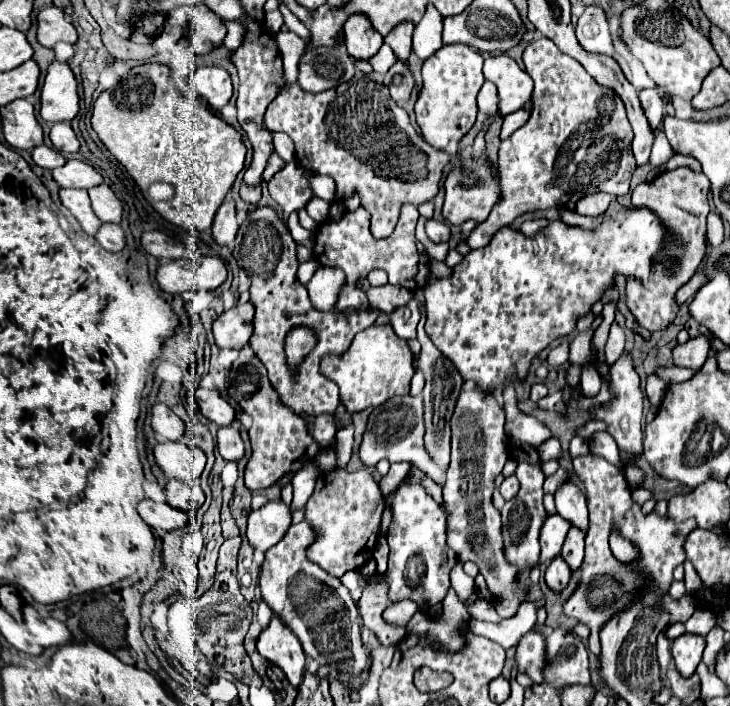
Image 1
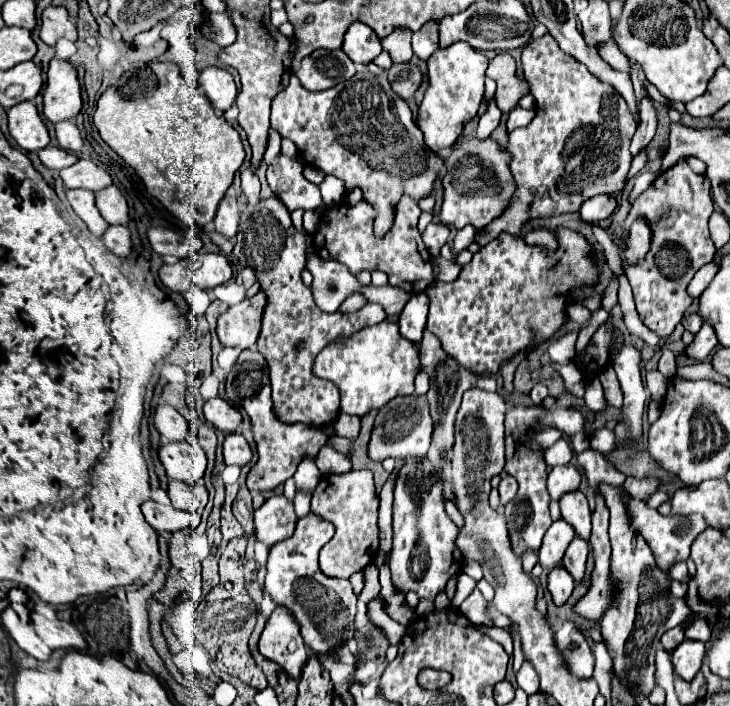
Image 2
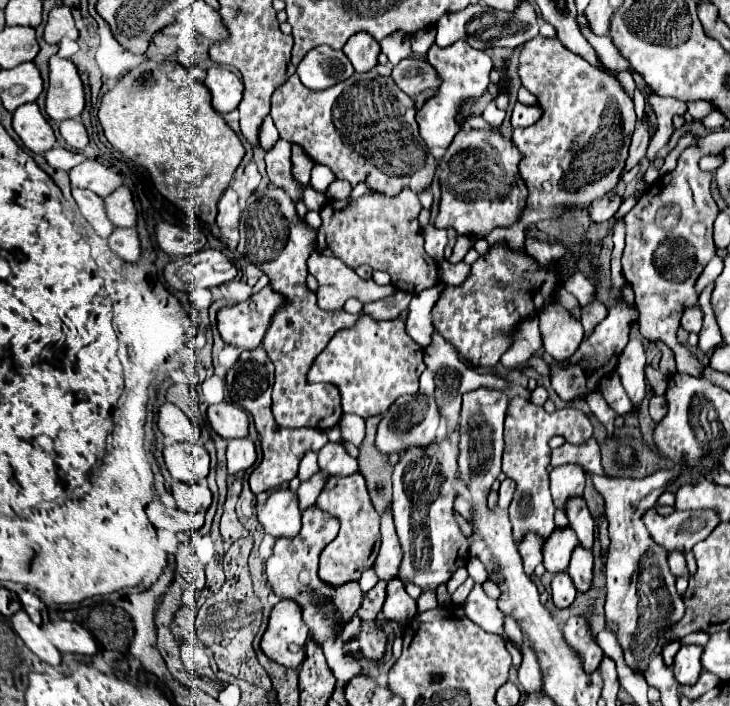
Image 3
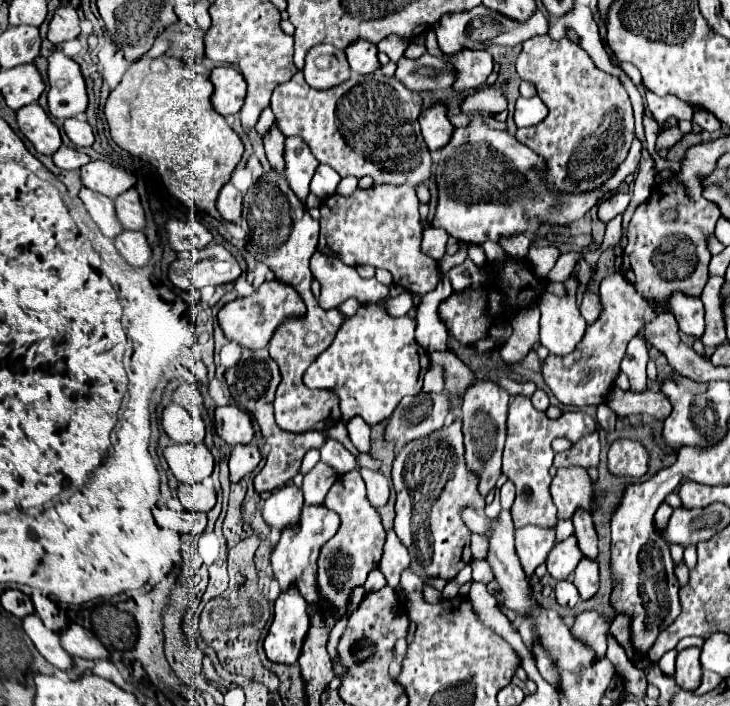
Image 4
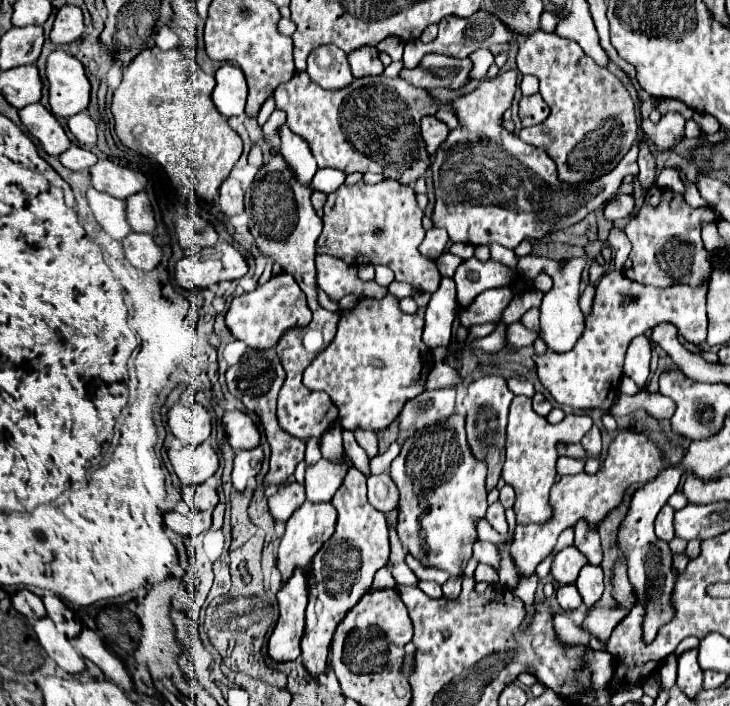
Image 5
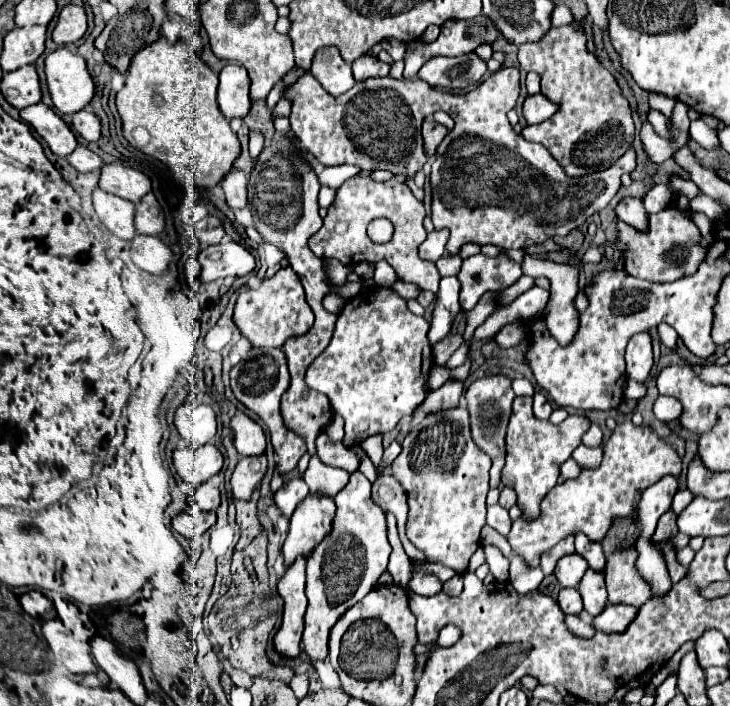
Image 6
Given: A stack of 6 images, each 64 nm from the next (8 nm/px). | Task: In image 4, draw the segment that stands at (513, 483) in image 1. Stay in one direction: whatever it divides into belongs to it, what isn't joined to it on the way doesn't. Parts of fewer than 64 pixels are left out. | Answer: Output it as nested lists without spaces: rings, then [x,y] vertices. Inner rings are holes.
[[[510,480],[500,488],[500,500],[502,500],[502,510],[510,510],[514,502],[514,484]]]

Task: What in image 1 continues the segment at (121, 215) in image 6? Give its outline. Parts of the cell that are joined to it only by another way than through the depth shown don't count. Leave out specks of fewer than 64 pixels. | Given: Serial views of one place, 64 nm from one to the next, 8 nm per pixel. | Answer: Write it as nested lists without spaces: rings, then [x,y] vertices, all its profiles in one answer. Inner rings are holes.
[[[60,188],[60,202],[64,208],[68,208],[72,212],[72,216],[80,222],[82,230],[90,236],[96,234],[96,228],[102,224],[92,208],[90,208],[90,200],[86,196],[86,190],[66,190],[66,188]]]

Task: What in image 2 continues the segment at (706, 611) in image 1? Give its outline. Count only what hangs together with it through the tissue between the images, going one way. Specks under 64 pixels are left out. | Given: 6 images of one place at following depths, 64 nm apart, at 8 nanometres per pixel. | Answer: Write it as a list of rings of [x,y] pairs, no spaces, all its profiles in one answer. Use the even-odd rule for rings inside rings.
[[[696,618],[686,624],[686,638],[708,642],[710,638],[710,622],[706,618]]]

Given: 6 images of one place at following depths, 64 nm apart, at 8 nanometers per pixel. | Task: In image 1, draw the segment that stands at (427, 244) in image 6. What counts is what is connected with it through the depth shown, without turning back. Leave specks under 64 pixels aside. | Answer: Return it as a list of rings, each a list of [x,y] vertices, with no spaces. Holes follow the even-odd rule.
[[[428,220],[426,222],[426,234],[432,242],[448,242],[450,238],[450,228],[444,222],[436,222],[436,220]]]

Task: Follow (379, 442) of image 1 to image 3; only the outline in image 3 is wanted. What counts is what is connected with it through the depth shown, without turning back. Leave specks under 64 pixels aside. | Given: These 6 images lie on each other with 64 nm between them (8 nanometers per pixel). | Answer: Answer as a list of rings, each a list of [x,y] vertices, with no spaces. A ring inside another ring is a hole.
[[[414,394],[414,396],[400,396],[384,414],[378,424],[376,432],[376,450],[382,454],[400,454],[406,452],[412,446],[418,448],[428,448],[436,436],[440,424],[440,414],[438,408],[432,400],[432,396],[424,394]]]

